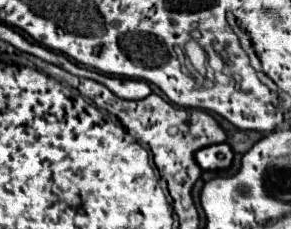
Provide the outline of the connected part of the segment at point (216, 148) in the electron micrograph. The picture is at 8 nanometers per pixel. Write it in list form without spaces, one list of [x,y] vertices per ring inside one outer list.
[[[228,143],[208,145],[196,153],[196,161],[202,169],[226,169],[226,167],[230,167],[232,157],[234,157],[234,153]]]

